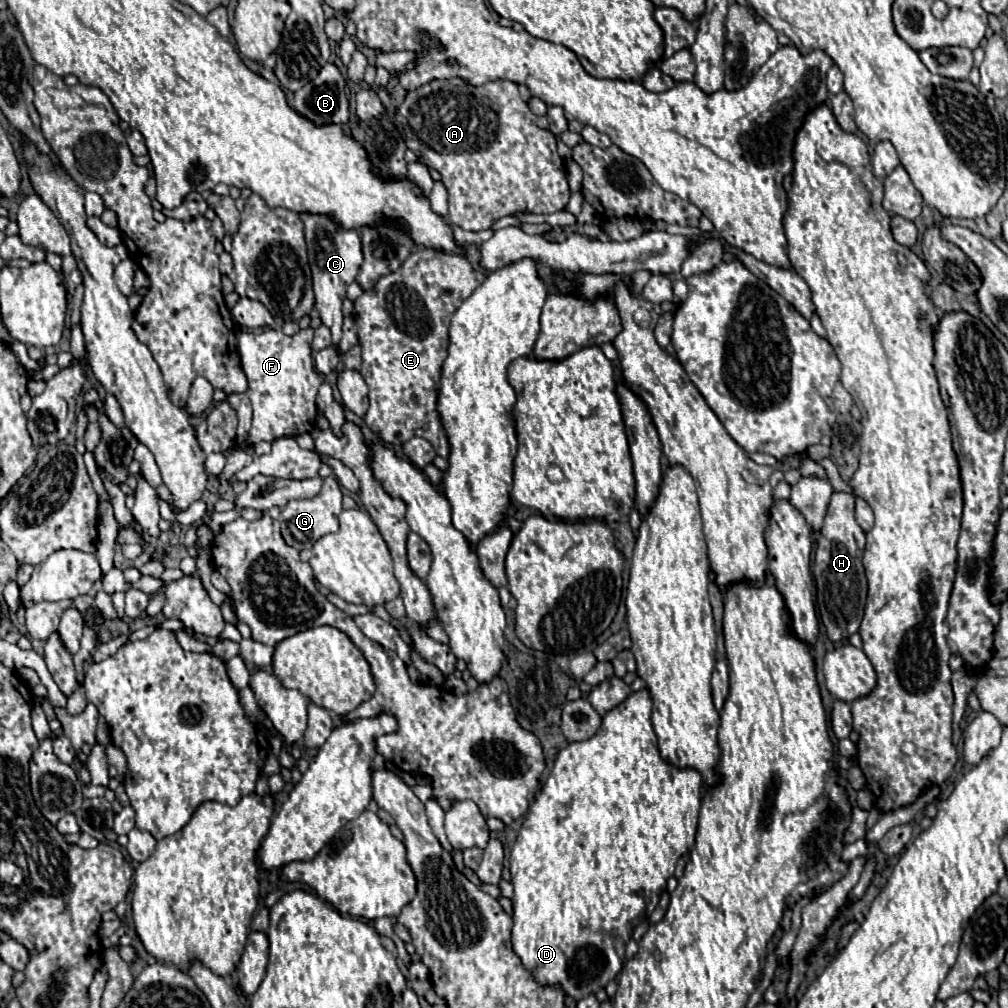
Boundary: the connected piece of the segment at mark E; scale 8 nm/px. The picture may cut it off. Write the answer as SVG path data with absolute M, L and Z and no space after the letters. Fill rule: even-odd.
M418 246L404 264L386 276L382 276L374 288L366 290L354 302L354 322L358 326L358 340L362 346L362 368L370 392L368 392L368 412L364 422L372 432L380 436L382 442L392 446L402 446L408 438L422 436L432 442L438 456L448 458L448 434L444 434L444 424L436 410L436 394L440 392L440 366L446 358L448 348L448 322L452 314L460 308L464 298L472 296L472 290L484 282L484 274L474 270L462 254L446 254L440 250Z

